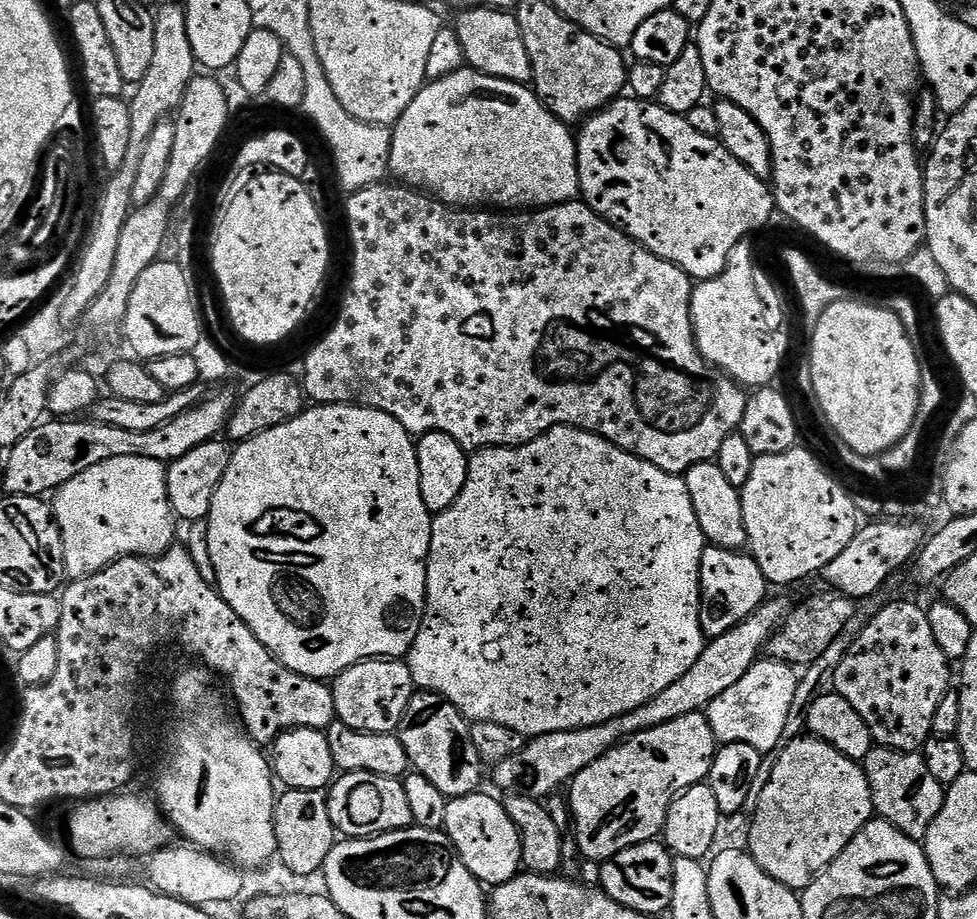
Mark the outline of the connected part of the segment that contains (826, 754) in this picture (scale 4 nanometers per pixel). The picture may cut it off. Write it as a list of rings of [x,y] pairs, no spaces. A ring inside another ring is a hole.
[[[804,734],[801,740],[789,739],[779,749],[775,757],[776,765],[772,773],[763,781],[764,789],[755,797],[756,813],[752,816],[752,825],[748,828],[747,851],[782,886],[793,890],[803,890],[808,883],[846,850],[846,846],[873,819],[872,791],[863,767],[857,761],[846,758],[834,746],[817,740],[811,734]]]

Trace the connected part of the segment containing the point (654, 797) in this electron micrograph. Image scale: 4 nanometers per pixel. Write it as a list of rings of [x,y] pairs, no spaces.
[[[695,712],[682,718],[674,718],[662,726],[654,726],[637,736],[630,736],[602,754],[602,758],[590,762],[590,766],[572,777],[566,792],[568,808],[572,812],[572,828],[581,857],[601,862],[612,860],[630,846],[657,839],[664,831],[668,807],[673,800],[690,786],[707,781],[717,747],[718,741],[707,715]]]

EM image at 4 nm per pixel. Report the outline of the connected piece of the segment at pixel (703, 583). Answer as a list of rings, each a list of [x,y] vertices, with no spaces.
[[[705,547],[700,559],[700,621],[705,637],[721,636],[737,628],[747,616],[759,610],[769,595],[768,591],[768,579],[762,570],[758,570],[758,562],[747,551]]]

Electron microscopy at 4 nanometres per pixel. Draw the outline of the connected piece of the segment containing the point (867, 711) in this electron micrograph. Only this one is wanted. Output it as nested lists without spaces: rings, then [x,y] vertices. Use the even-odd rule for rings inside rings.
[[[900,600],[886,605],[857,634],[836,668],[834,690],[862,714],[879,747],[914,752],[923,749],[933,735],[938,702],[942,702],[950,690],[948,683],[954,680],[953,669],[951,672],[948,667],[948,656],[934,642],[927,611],[908,600]]]

